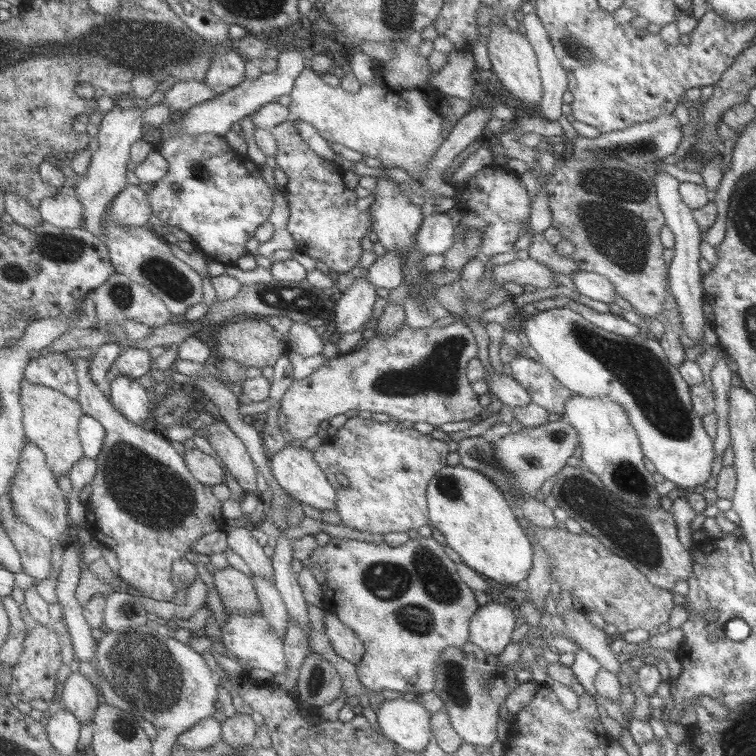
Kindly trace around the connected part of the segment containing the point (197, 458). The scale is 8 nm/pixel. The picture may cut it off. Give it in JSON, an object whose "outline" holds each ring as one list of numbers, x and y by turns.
{"outline":[[197,448,186,449,186,462,189,464,190,471,202,482,210,487,224,484,228,480,228,474,222,466,222,461]]}

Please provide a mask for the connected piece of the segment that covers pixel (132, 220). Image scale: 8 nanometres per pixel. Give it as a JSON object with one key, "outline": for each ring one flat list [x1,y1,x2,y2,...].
{"outline":[[131,184,117,199,114,199,113,204,110,206,110,211,106,216,105,224,107,225,108,219,116,219,118,224,125,227,128,225,134,225,135,227,146,226,150,222,150,218,155,215,154,209,151,206,149,191,140,188,139,185]]}

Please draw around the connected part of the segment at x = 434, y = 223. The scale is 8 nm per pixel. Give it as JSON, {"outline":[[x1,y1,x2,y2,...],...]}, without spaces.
{"outline":[[438,213,423,220,417,234,415,234,415,245,424,255,445,254,452,248,455,230,452,219,448,213]]}

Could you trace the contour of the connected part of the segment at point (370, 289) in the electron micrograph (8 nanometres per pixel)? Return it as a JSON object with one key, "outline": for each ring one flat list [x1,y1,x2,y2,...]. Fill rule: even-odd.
{"outline":[[358,266,354,272,356,280,348,290,339,297,332,334,350,334,363,331,374,316,378,302,376,287,368,279,368,268]]}

